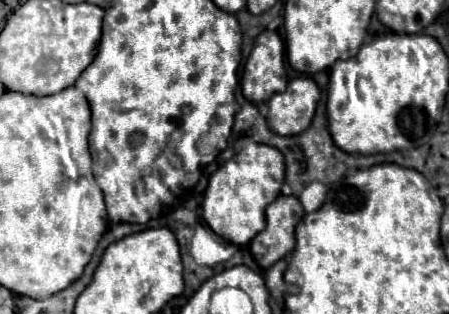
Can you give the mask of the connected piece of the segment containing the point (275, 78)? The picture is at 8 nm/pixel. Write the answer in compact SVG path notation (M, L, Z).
M264 30L244 66L242 92L248 102L266 102L272 94L286 90L284 44L276 32Z

